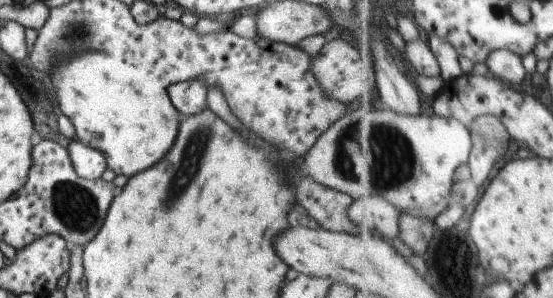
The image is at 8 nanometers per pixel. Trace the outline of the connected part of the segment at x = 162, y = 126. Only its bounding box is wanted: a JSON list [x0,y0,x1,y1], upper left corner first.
[50,51,181,177]

